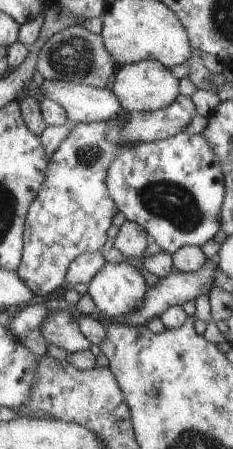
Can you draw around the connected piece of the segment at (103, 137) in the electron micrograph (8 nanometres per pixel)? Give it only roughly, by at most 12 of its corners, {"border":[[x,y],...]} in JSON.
{"border":[[198,112],[74,126],[26,214],[16,273],[38,299],[102,251],[117,209],[106,170],[125,142],[182,133]]}

